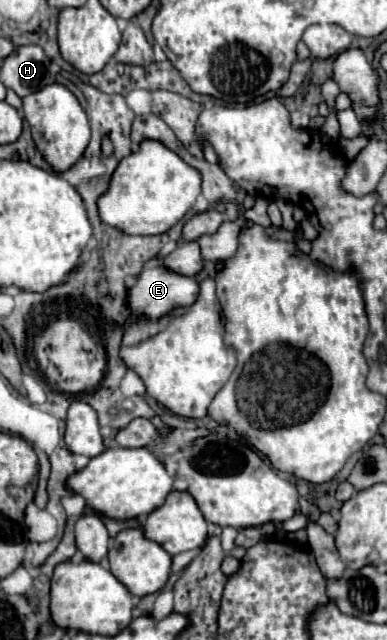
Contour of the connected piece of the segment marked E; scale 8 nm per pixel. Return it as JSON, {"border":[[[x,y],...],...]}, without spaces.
{"border":[[[144,266],[138,276],[136,286],[128,288],[126,292],[126,306],[130,308],[132,316],[146,316],[150,320],[158,320],[180,306],[190,306],[198,296],[198,282],[190,276],[174,274],[162,266]]]}

